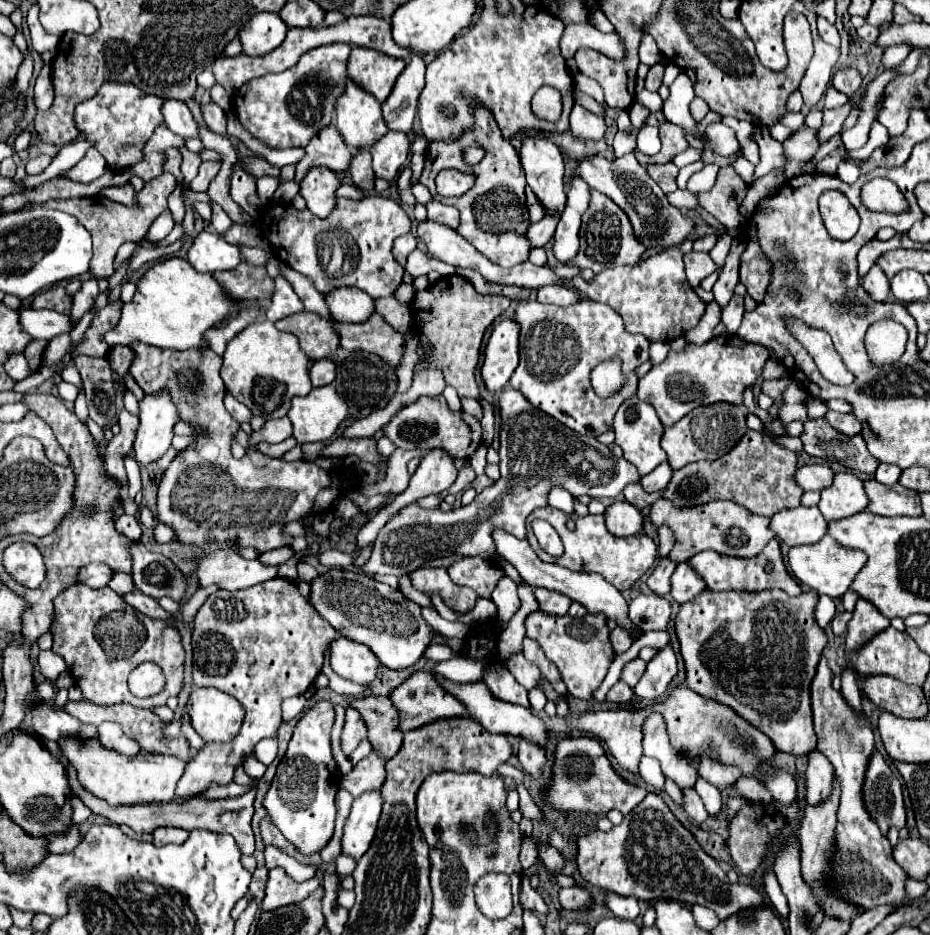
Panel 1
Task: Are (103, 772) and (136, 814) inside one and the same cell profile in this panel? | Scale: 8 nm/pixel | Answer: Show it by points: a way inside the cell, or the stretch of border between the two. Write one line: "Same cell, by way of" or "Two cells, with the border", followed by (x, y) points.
Two cells, with the border (70, 766), (75, 768), (79, 783), (89, 793), (106, 800), (110, 806), (169, 802), (174, 798)

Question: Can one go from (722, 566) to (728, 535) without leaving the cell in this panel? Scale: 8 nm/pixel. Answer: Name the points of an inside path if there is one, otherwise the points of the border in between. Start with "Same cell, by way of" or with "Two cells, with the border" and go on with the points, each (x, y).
Two cells, with the border (697, 554), (711, 550), (727, 557), (738, 557), (739, 559), (751, 559), (752, 557)

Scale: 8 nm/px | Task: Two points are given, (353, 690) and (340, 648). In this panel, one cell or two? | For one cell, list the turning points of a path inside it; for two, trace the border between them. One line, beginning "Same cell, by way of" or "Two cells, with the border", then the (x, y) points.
Two cells, with the border (331, 644), (331, 651), (329, 651), (329, 663), (331, 663), (331, 669), (333, 669), (333, 671), (343, 679), (352, 681), (356, 684), (367, 686)

